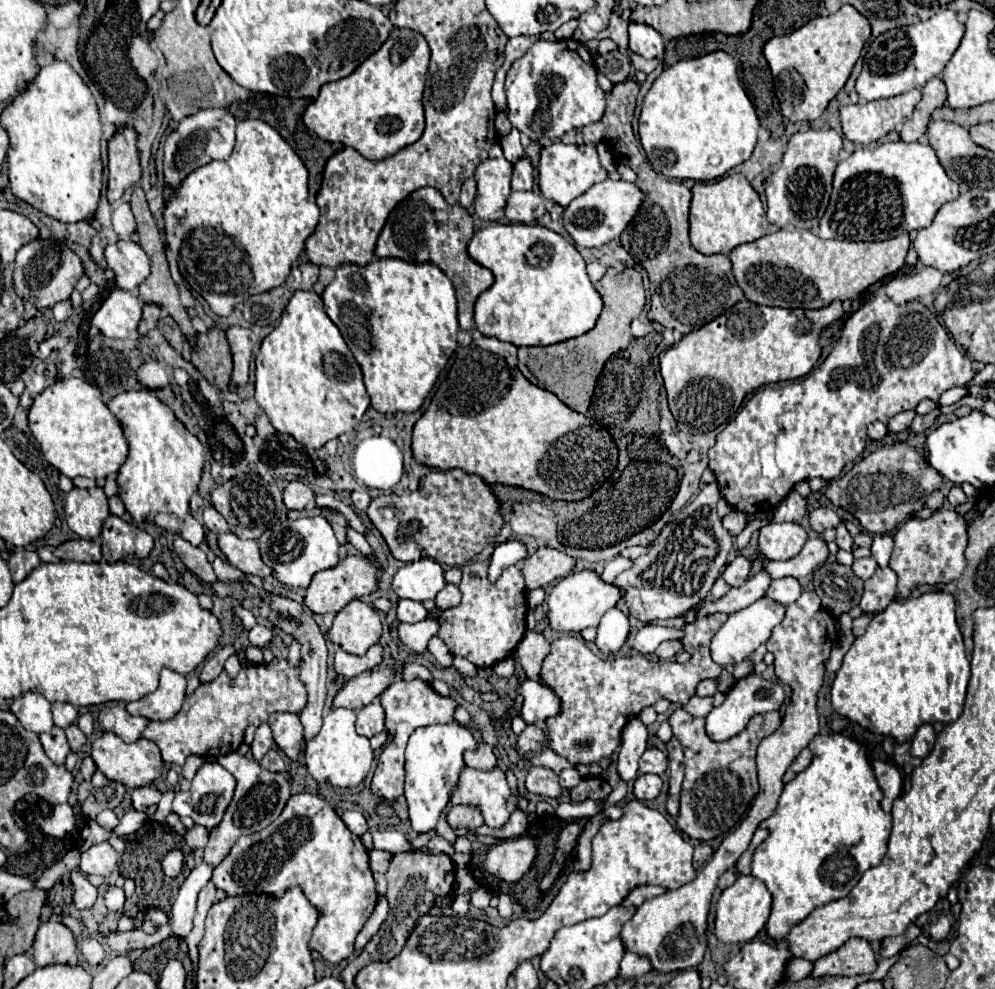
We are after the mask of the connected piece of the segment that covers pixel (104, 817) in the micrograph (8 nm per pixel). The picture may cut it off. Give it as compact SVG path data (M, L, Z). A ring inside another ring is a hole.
M103 810L103 812L95 818L95 822L97 822L99 826L107 828L107 830L113 830L113 828L119 824L119 818L117 818L117 814L115 814L113 810Z

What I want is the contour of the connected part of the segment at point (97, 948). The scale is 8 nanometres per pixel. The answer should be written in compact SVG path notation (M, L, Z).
M83 936L83 942L81 942L81 952L83 952L83 956L87 958L87 962L91 964L91 966L97 966L97 964L101 964L103 962L103 958L105 958L105 952L103 952L103 946L99 944L99 940L97 938L93 938L93 936Z

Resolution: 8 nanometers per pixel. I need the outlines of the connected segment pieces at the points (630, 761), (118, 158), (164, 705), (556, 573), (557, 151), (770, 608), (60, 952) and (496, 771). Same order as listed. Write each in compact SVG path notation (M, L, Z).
M635 718L623 730L621 750L619 750L619 760L617 760L619 776L625 782L631 782L637 778L637 762L647 748L649 748L647 726L639 718Z
M125 126L109 140L109 202L119 200L127 188L141 180L141 174L137 132L133 126Z
M163 668L159 688L141 700L129 702L127 712L133 716L145 716L149 720L169 720L183 708L185 688L187 678L183 674Z
M539 548L533 556L525 558L523 564L525 586L529 590L549 586L551 582L569 576L573 570L575 570L575 558L553 548Z
M555 142L551 146L545 146L541 150L541 162L539 162L539 188L543 192L545 198L549 198L551 202L559 204L559 206L567 206L573 198L583 196L583 192L587 192L587 188L591 188L597 182L603 182L607 178L607 170L601 166L599 154L595 144L583 144L583 146L575 146L575 144L563 144L563 142Z
M759 598L751 606L729 614L727 622L717 630L717 634L711 640L711 658L723 668L743 662L757 650L757 646L761 646L769 640L771 630L783 620L783 616L785 616L785 608L769 598Z
M45 920L39 924L35 942L33 942L33 954L37 966L47 964L77 964L77 944L73 932L63 924L55 920Z
M465 766L463 772L459 772L459 784L455 786L453 794L451 794L451 804L475 804L481 808L485 824L489 828L503 828L511 814L515 810L527 810L527 798L523 798L521 794L513 794L513 790L507 786L505 774L501 768L491 768L491 770L477 770L477 768L469 768Z

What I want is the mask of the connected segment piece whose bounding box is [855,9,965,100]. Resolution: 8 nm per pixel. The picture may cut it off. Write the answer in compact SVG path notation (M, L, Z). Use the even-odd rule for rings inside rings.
M946 9L925 22L893 28L891 32L879 34L869 44L863 60L863 70L857 78L855 88L859 96L863 100L881 100L905 94L913 88L923 88L927 80L941 76L945 64L951 60L957 46L961 44L963 32L965 26L957 20L957 12Z

